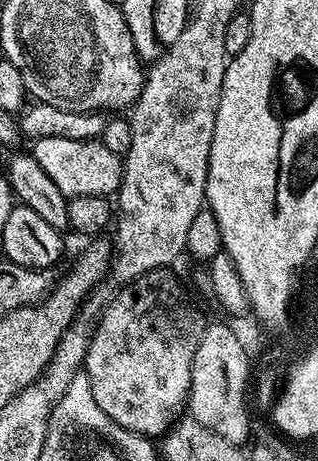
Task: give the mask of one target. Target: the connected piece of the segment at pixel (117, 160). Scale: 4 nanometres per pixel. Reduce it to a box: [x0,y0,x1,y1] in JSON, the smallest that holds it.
[31,136,122,199]

